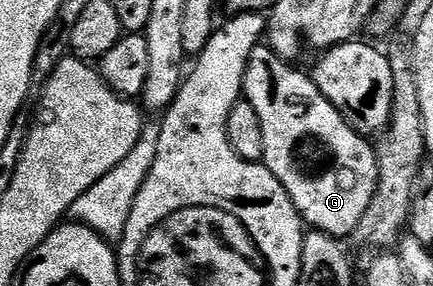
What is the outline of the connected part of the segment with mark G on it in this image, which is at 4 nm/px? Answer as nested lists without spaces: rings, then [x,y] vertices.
[[[256,45],[249,53],[243,95],[261,120],[265,137],[261,162],[281,181],[304,224],[327,235],[350,236],[365,217],[379,184],[375,147],[348,125],[343,114],[317,89],[314,78],[295,67],[269,45]]]

